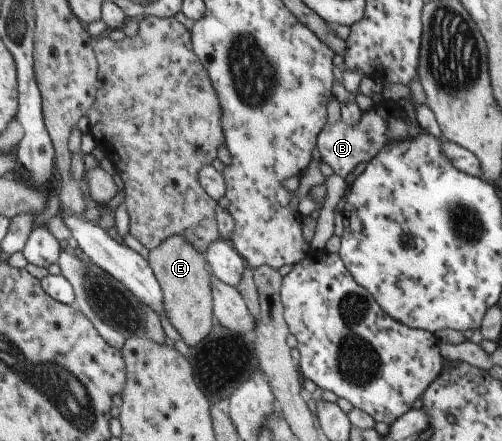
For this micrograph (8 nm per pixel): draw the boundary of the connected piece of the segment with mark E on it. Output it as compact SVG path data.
M171 234L171 237L166 238L161 245L156 246L155 250L148 252L146 261L149 268L153 271L161 292L163 292L163 312L165 312L165 318L175 328L175 332L181 336L181 340L188 347L194 347L195 344L198 344L199 341L207 336L213 324L213 320L211 320L213 316L213 298L211 298L211 284L209 284L212 273L204 254L197 252L183 236Z

